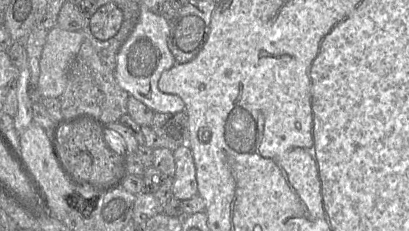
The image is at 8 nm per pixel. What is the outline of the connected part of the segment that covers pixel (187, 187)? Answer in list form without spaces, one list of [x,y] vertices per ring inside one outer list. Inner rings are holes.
[[[181,145],[174,152],[176,170],[173,194],[179,200],[190,199],[198,194],[196,167],[189,145]]]

